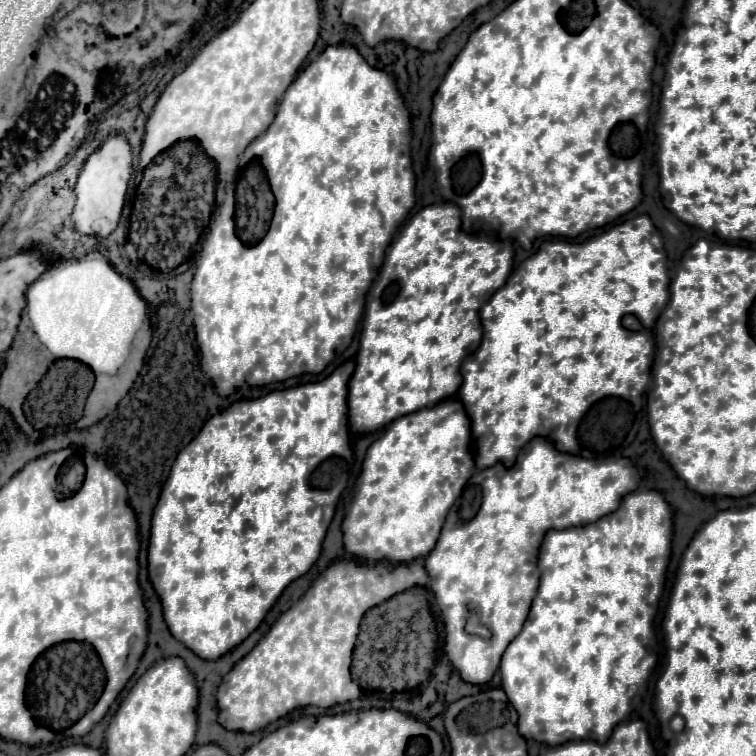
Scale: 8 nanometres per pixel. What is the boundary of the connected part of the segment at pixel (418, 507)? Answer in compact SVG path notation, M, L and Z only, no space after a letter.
M458 398L442 400L434 408L422 408L390 422L384 434L374 440L366 452L362 472L356 482L356 494L342 526L346 550L356 558L376 562L384 558L388 558L388 562L412 562L412 558L426 556L440 536L446 512L460 496L464 482L468 482L476 470L470 438L470 418Z

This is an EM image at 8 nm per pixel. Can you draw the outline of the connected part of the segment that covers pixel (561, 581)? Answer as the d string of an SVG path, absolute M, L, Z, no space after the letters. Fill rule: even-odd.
M644 484L634 491L618 506L618 510L602 516L600 520L580 526L580 528L566 528L566 530L550 530L544 538L544 544L540 548L538 556L538 566L540 566L540 588L538 596L532 602L530 614L524 622L522 632L508 644L502 664L500 664L500 674L502 674L502 688L508 694L508 700L512 706L516 706L520 718L518 718L518 730L524 734L528 740L538 740L538 742L548 742L550 746L564 744L568 740L596 740L596 742L606 742L612 734L612 716L614 716L614 728L628 718L628 714L634 710L634 704L640 702L640 690L646 684L650 670L652 670L652 648L648 642L648 624L654 625L657 615L652 615L652 610L658 609L659 601L663 595L669 562L673 551L674 519L673 509L666 502L662 492L656 488L648 488Z

